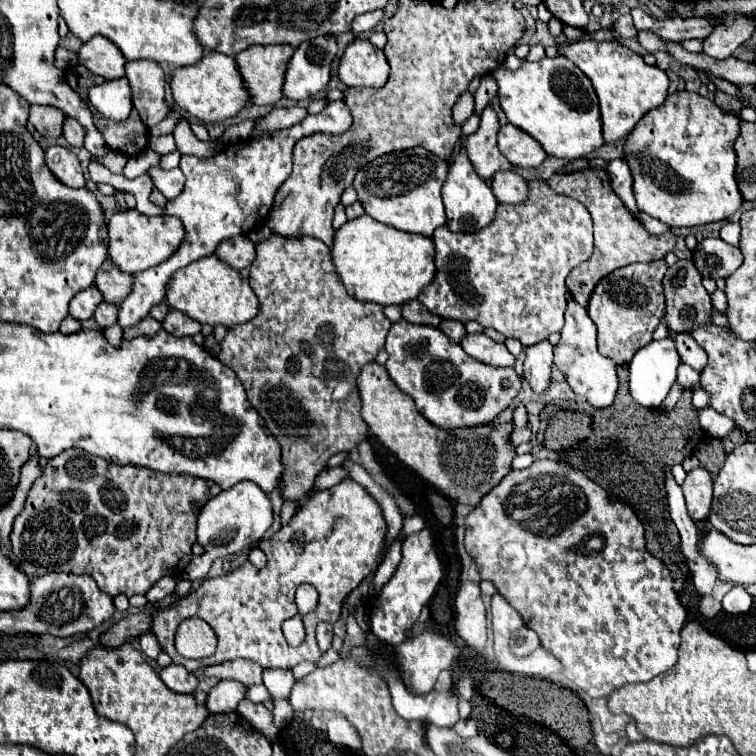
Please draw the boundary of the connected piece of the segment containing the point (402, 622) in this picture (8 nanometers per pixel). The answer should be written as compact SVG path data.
M426 527L414 535L408 535L402 545L402 561L400 561L396 573L382 587L382 593L370 601L370 609L372 609L370 631L382 641L388 641L392 645L400 645L408 637L412 625L416 623L420 609L434 595L440 579L442 579L442 563L438 559L436 547L434 547L432 529Z

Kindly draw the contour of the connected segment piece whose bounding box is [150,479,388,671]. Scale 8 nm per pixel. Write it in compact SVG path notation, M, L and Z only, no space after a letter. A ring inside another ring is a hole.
M352 479L340 481L332 489L316 491L298 507L288 525L284 525L274 537L260 541L260 549L266 555L264 569L256 569L252 563L244 563L228 575L204 579L194 593L182 597L176 605L168 609L156 611L152 615L150 631L156 635L162 651L168 653L174 663L184 665L190 671L240 657L252 659L264 669L292 669L302 661L318 661L322 651L318 649L314 637L316 625L320 621L338 621L344 599L380 565L386 533L388 525L384 521L382 509L368 495L368 491ZM302 583L314 585L320 599L318 607L312 613L302 615L306 641L300 647L290 647L282 633L282 621L298 615L294 593L296 587ZM188 615L204 619L214 629L218 637L218 649L212 657L192 661L184 659L174 649L176 627Z

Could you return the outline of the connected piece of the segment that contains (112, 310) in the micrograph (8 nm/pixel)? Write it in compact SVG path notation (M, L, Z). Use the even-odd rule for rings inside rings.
M102 301L96 307L96 311L94 311L94 319L96 319L96 323L98 323L100 329L110 327L110 325L114 325L118 321L118 307L112 305L112 303L108 303L108 301Z

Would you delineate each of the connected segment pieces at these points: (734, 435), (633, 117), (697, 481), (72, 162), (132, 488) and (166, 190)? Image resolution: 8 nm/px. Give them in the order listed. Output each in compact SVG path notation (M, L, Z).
M730 431L726 437L722 437L722 441L724 441L724 449L726 449L726 455L728 453L732 453L732 449L736 449L740 443L746 443L750 437L746 437L744 433L740 433L740 431Z
M580 39L570 45L558 45L558 53L570 61L576 61L576 65L590 77L600 99L604 141L624 139L644 117L644 113L660 107L668 97L668 75L656 65L646 65L638 53L618 41Z
M702 467L688 471L686 481L682 483L682 491L690 517L694 521L704 521L712 503L712 475Z
M56 145L56 147L48 147L44 151L44 155L46 155L46 167L54 173L54 177L58 181L62 181L64 185L68 185L72 189L86 187L84 171L80 167L76 153L72 153L68 147Z
M66 449L44 465L36 485L32 485L24 509L14 519L10 543L18 567L28 573L30 579L52 571L76 575L86 573L110 597L120 593L128 597L136 593L146 595L146 591L164 575L182 577L184 569L192 561L196 517L208 499L208 485L200 477L188 477L186 473L152 473L150 469L134 465L108 463L102 457L84 453L82 449Z
M154 165L148 169L148 175L154 183L154 187L166 197L166 199L176 199L180 195L180 191L184 189L184 173L176 167L176 169L162 169L160 165Z

